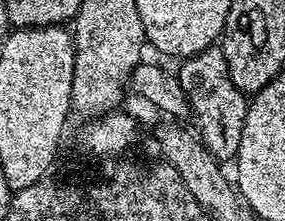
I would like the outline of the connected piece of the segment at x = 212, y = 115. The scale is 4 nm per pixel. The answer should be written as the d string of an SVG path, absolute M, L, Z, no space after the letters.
M214 45L197 55L189 56L180 66L181 68L176 68L175 74L183 85L183 93L189 98L192 118L197 118L197 123L201 126L201 142L219 161L236 160L249 105L247 97L231 81L225 52L220 46Z

